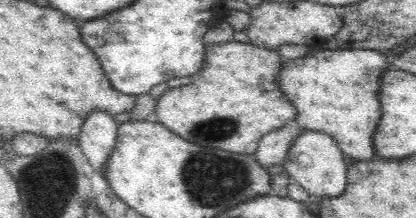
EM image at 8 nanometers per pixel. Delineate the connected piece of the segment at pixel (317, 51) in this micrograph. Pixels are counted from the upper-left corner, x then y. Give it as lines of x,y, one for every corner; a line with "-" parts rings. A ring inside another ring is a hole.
322,44
312,46
309,47
308,52
306,52
304,56
300,56
300,58
294,58
290,60
284,60
282,62
282,66
280,66
278,74
276,74
277,84
279,85
279,88
282,90
282,92
284,92
284,95
288,98
288,100
290,100
290,103
295,107
295,110
297,111
295,122
298,124
298,126
300,126
302,129
326,132
326,134
329,134
337,143
337,146
341,149
342,153
352,157
355,161
368,161
369,159
376,157
373,148
372,132
374,132
374,130
376,130
376,128
378,127
381,116
381,105
379,102
379,83
381,82
380,72
384,72
386,68
390,67
387,64
389,59
391,59
391,57
388,53
383,53
377,50
359,48
330,49
323,48

